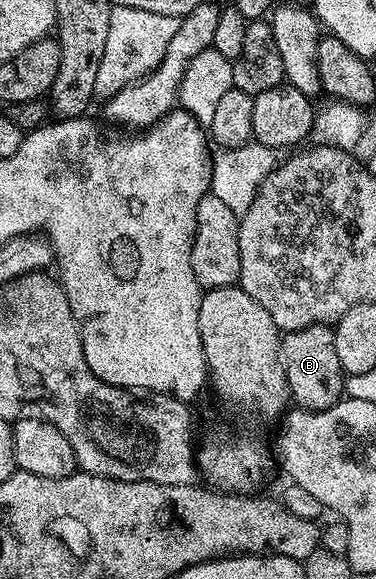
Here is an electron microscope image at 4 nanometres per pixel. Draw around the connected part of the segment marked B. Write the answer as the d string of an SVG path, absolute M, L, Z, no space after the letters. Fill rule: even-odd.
M319 323L318 325L310 325L306 329L287 332L280 341L280 360L284 363L291 402L299 410L325 411L345 398L344 380L346 376L342 369L342 361L338 361L338 352L334 345L334 330L329 324Z

